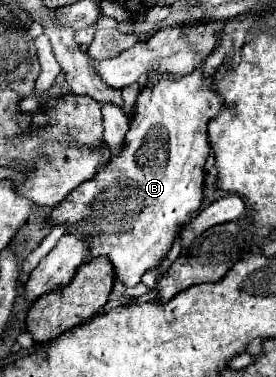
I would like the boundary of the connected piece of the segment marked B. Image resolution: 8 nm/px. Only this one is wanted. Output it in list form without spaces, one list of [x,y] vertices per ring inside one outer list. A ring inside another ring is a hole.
[[[200,63],[192,73],[176,77],[172,73],[152,71],[148,85],[140,91],[136,101],[136,115],[126,133],[126,151],[102,167],[96,179],[76,187],[52,213],[50,221],[54,225],[66,221],[68,231],[82,235],[90,243],[92,257],[106,255],[116,271],[116,277],[134,287],[140,283],[140,277],[158,267],[168,255],[172,243],[178,237],[178,231],[198,215],[202,205],[202,181],[204,181],[204,163],[210,151],[206,125],[222,109],[222,97],[212,89],[212,79],[204,75],[204,63]]]

